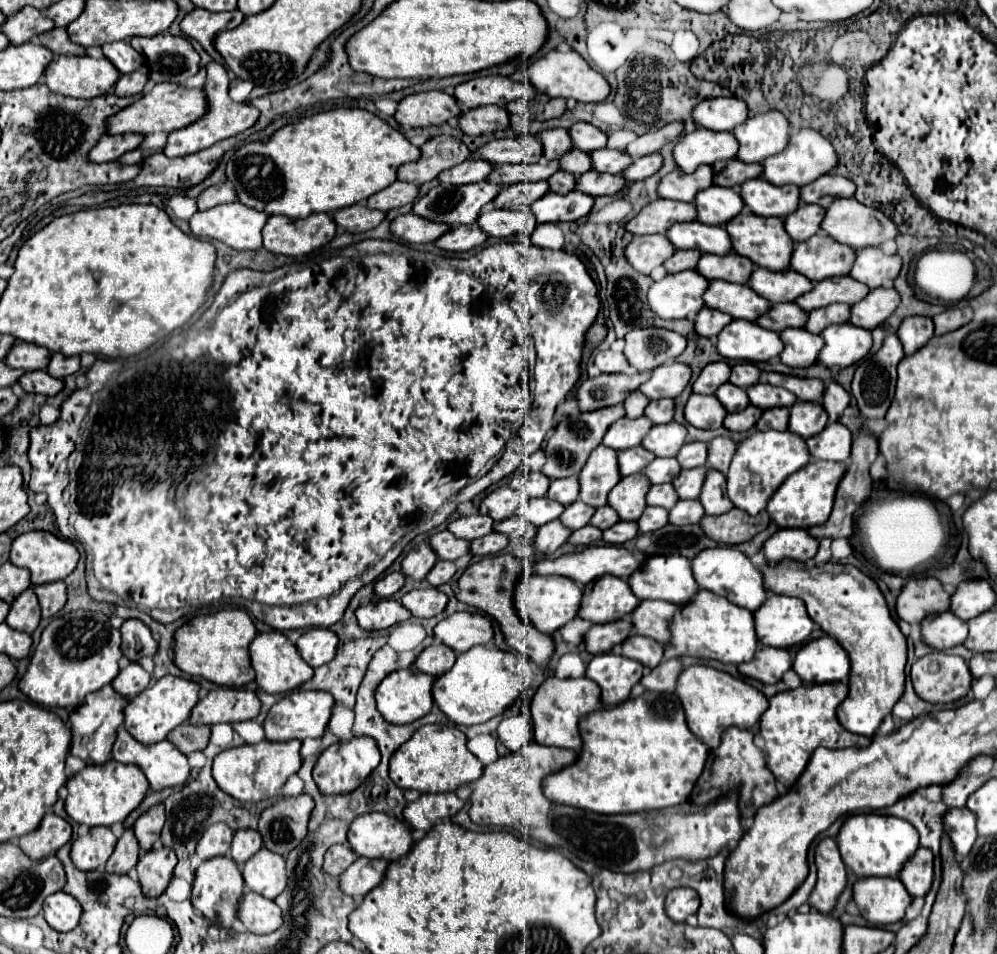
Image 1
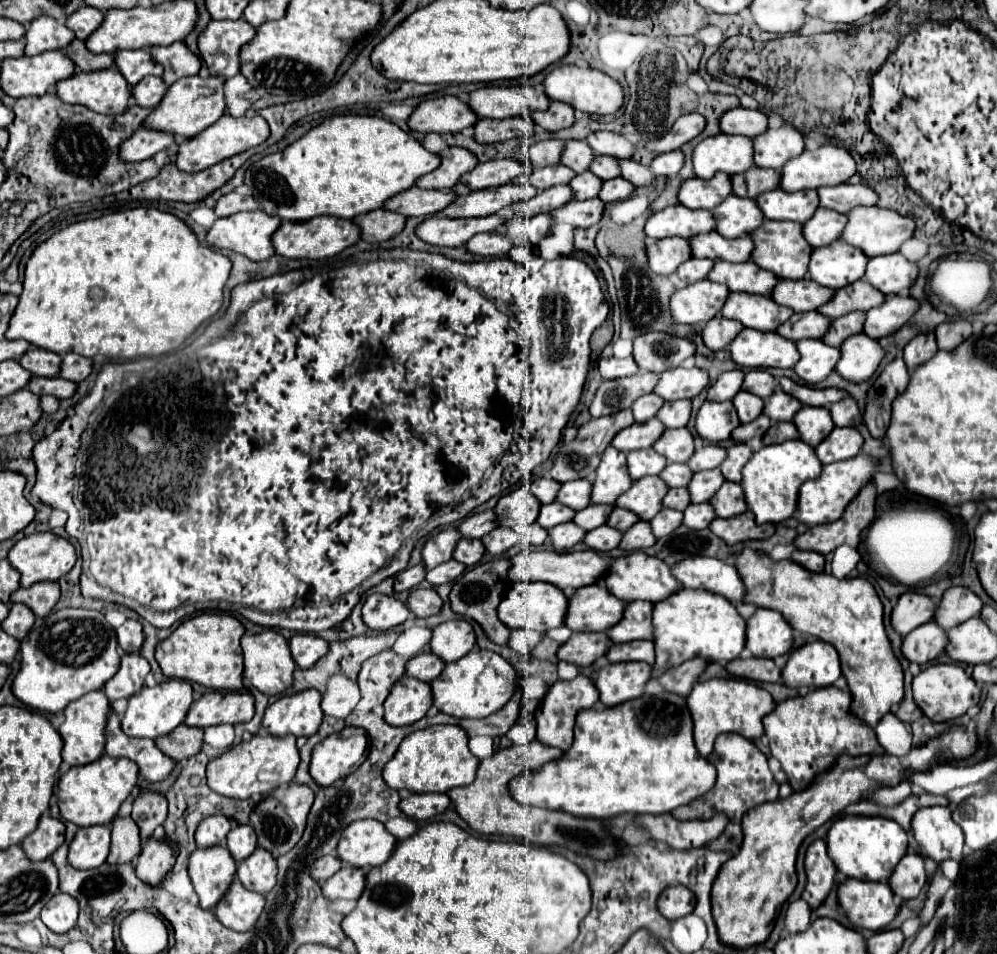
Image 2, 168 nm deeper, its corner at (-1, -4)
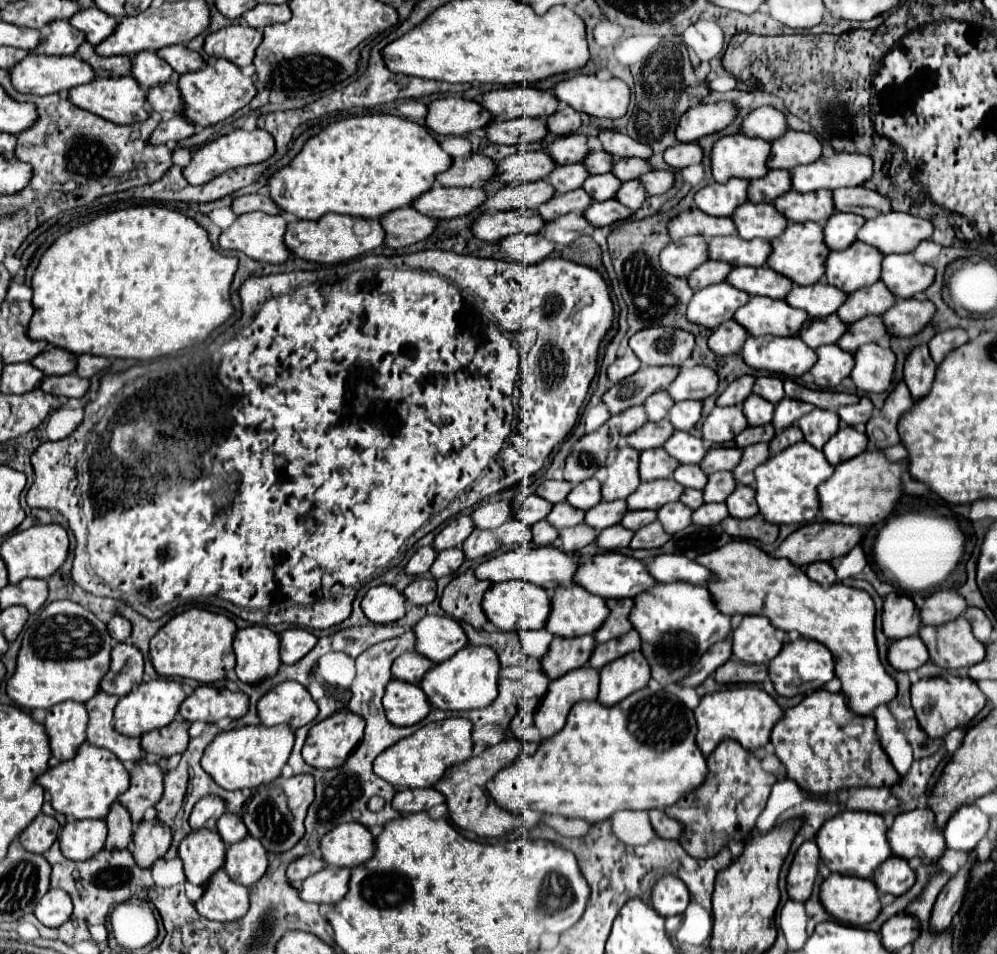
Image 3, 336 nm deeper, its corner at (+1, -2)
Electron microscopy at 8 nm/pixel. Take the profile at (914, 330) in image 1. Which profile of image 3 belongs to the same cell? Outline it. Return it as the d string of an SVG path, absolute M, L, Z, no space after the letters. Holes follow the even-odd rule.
M927 346L915 348L905 362L905 384L913 396L913 400L921 400L929 394L931 384L935 380L935 362Z

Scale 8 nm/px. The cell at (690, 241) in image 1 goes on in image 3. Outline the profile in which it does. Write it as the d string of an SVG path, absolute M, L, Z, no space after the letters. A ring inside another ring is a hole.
M717 236L709 240L709 258L733 266L763 266L773 248L769 240L743 240L739 236Z

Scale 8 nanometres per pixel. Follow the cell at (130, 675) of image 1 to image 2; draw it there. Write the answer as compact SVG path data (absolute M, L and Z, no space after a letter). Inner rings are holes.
M125 654L121 656L119 672L105 684L103 690L111 702L119 698L131 698L143 688L147 674L149 662L141 654Z

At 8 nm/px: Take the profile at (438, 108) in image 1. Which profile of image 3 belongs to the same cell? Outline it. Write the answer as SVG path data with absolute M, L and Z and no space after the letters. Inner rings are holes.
M439 98L429 104L427 128L445 136L467 136L477 128L489 126L493 116L473 100Z

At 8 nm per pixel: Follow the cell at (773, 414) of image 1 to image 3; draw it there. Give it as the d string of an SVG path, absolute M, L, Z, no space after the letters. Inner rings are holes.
M791 426L791 428L785 428L781 434L777 434L771 444L769 444L769 452L771 456L779 454L783 448L789 448L791 444L797 444L803 440L803 432L797 428L797 426Z

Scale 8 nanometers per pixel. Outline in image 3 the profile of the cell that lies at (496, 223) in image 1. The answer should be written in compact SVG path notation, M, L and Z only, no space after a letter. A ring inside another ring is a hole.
M567 214L567 216L561 216L559 220L553 220L553 222L547 222L547 228L543 228L543 236L561 244L561 246L567 246L571 244L577 236L581 236L591 224L579 216L579 214Z

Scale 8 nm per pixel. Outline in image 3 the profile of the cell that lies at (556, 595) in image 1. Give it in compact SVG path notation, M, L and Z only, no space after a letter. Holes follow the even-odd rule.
M509 580L509 582L499 582L493 584L485 594L483 594L483 602L481 608L487 616L487 620L491 624L495 624L499 630L503 632L511 632L511 630L537 630L543 628L547 618L549 618L549 610L551 610L551 598L549 594L535 586L535 584L527 584L523 580Z

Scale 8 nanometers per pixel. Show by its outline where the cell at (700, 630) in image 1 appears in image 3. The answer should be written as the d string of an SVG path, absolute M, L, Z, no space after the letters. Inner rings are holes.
M686 582L657 583L647 588L647 592L635 596L629 614L631 626L641 636L641 652L651 666L651 678L655 678L661 688L679 684L703 652L731 634L729 620L729 616L717 610L707 586Z

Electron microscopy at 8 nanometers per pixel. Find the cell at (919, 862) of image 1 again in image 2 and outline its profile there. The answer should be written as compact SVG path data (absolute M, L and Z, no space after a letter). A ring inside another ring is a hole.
M907 852L905 858L897 864L897 870L893 872L893 878L889 878L889 886L895 892L897 898L903 902L917 898L921 890L927 884L927 872L925 872L925 860L923 856L915 852Z

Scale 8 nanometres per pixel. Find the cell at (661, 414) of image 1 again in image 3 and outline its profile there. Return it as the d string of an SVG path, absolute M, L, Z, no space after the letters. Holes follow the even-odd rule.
M685 400L685 402L677 402L675 408L671 408L669 412L669 420L675 426L675 430L691 430L703 412L703 402L697 400Z

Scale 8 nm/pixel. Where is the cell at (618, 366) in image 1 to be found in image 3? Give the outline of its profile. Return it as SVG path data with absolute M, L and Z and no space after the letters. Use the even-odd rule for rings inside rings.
M625 354L623 358L617 358L617 360L609 366L607 376L609 376L609 380L615 384L615 382L619 382L619 380L631 376L631 374L635 374L639 368L641 368L641 360L639 360L635 354Z

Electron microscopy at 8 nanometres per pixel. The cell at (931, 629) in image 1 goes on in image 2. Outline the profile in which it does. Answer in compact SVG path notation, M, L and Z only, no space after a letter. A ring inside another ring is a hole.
M935 620L921 624L907 638L903 638L903 654L917 664L925 664L935 660L941 652L945 652L949 644L947 630L943 630Z

